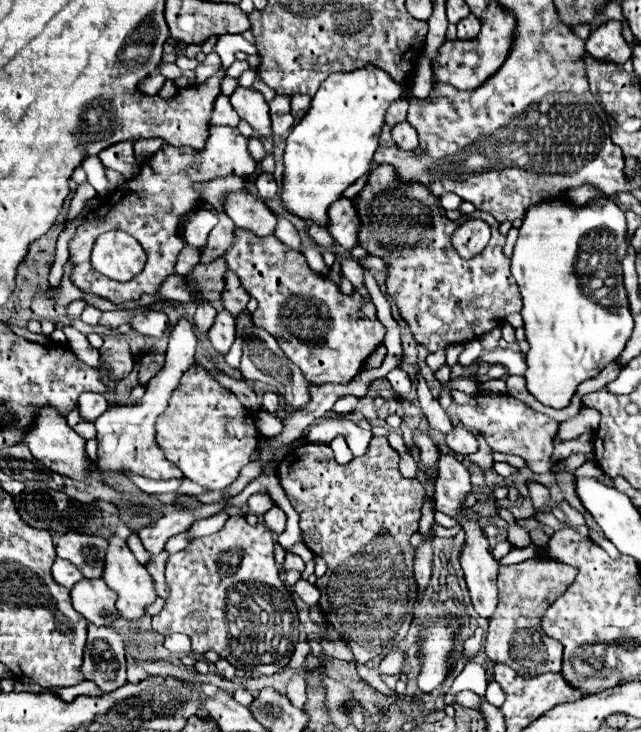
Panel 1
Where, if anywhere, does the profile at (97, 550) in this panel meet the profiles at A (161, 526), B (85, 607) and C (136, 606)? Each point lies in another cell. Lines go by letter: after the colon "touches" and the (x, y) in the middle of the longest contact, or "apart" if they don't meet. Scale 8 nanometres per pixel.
A: apart
B: touches (92, 578)
C: touches (104, 555)

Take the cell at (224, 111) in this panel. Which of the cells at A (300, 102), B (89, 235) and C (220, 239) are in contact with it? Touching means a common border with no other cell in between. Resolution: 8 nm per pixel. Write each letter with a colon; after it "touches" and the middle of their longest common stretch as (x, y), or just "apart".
A: apart
B: touches (224, 125)
C: apart

